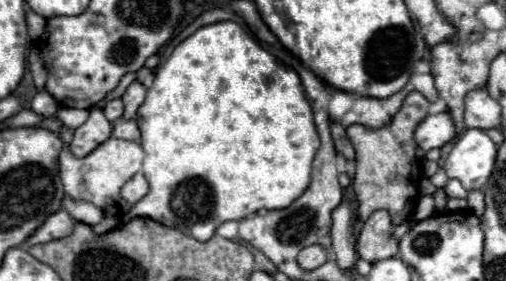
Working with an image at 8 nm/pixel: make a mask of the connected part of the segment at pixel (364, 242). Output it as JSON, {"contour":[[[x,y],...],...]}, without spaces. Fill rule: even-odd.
{"contour":[[[381,210],[373,212],[357,238],[357,254],[367,262],[393,258],[397,254],[397,240],[391,234],[375,232],[375,222],[381,218],[381,214]]]}

